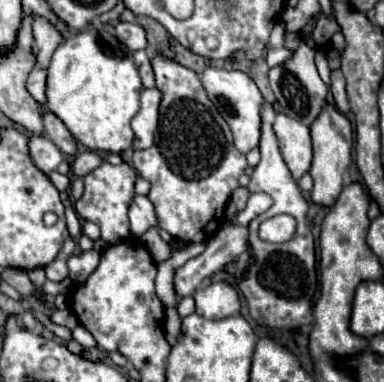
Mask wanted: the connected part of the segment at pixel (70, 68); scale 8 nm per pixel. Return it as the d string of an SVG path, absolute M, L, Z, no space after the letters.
M86 29L80 31L72 37L68 37L52 55L50 61L50 73L48 73L48 83L46 83L46 107L56 113L68 131L80 141L84 147L90 151L104 151L104 153L122 153L132 147L134 141L134 131L130 127L132 117L138 113L140 107L140 91L142 91L142 81L138 75L136 65L132 63L132 53L108 31L100 29Z

